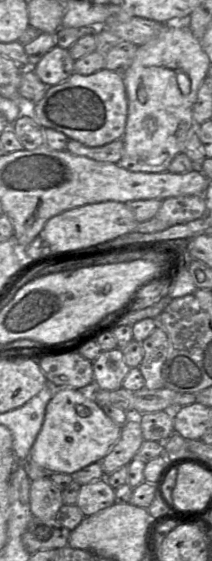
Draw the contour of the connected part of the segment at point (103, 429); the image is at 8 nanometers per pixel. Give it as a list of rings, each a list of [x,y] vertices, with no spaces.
[[[56,387],[29,459],[48,474],[72,475],[92,463],[101,462],[119,439],[121,429],[87,390]]]

